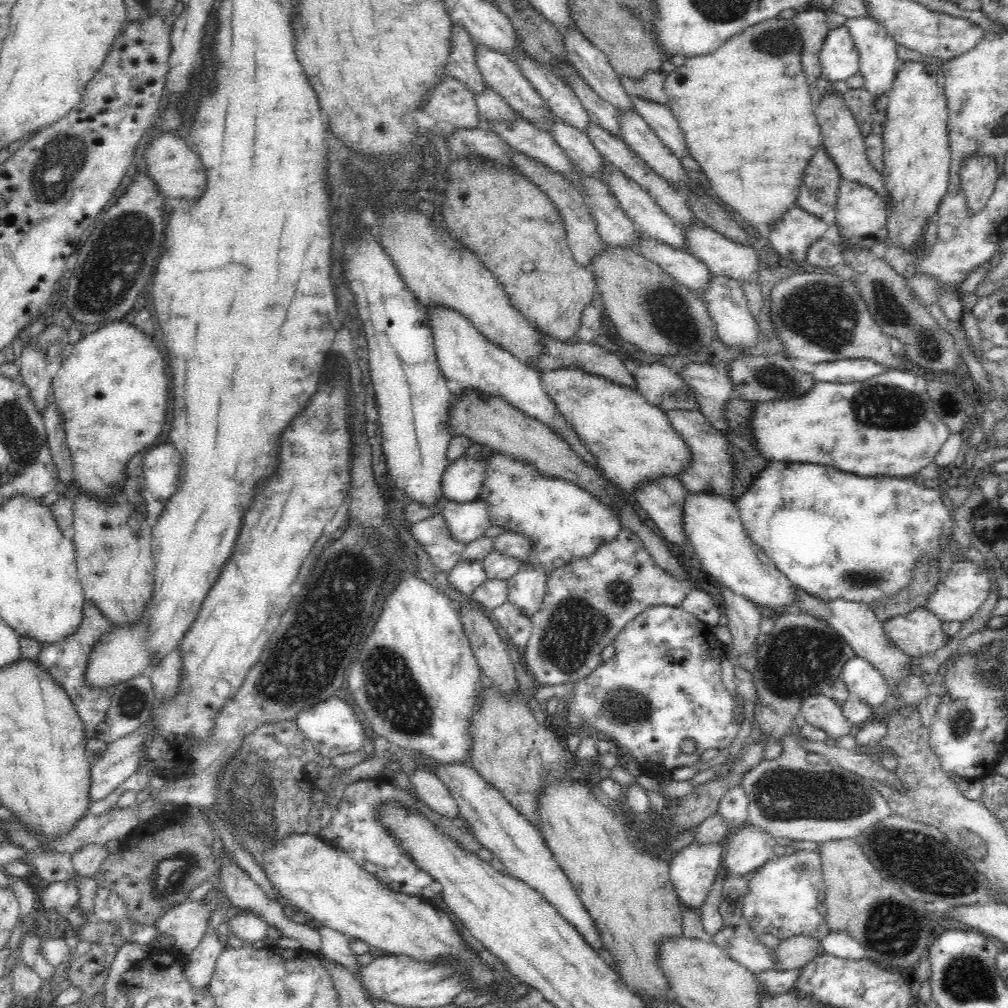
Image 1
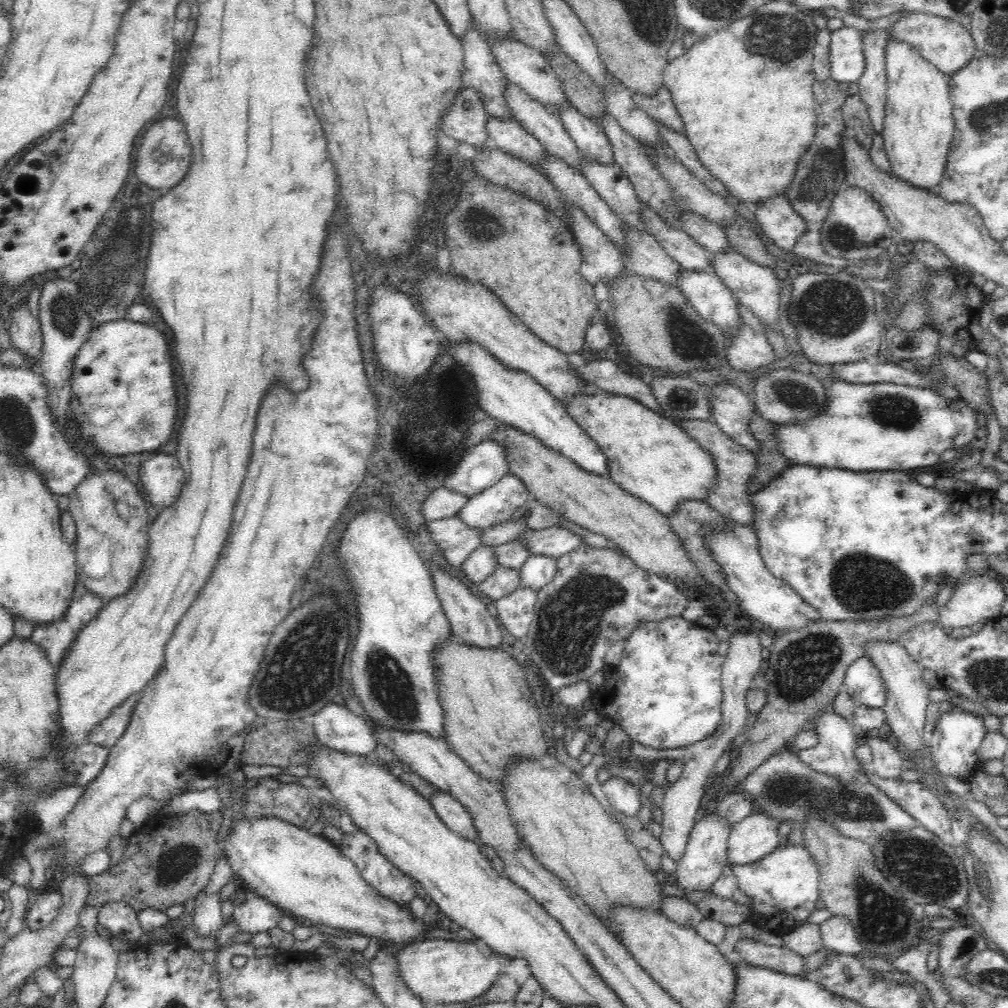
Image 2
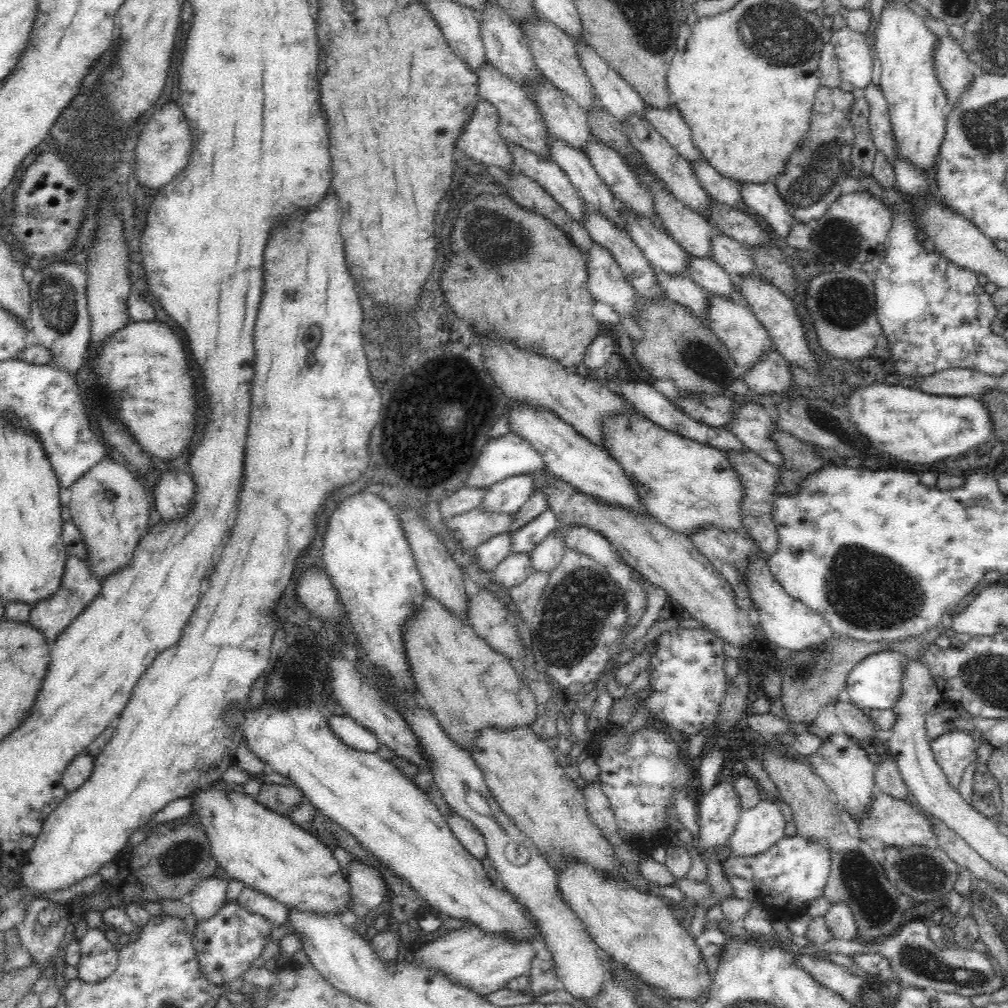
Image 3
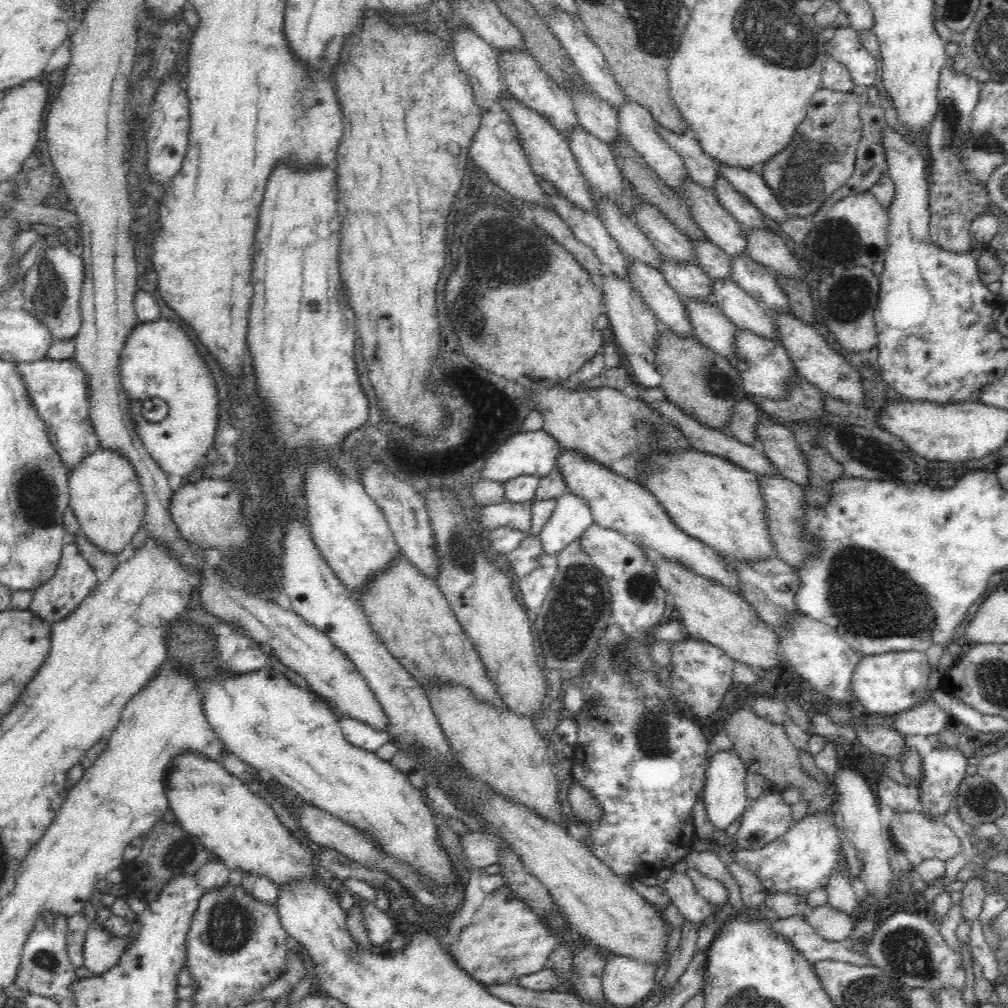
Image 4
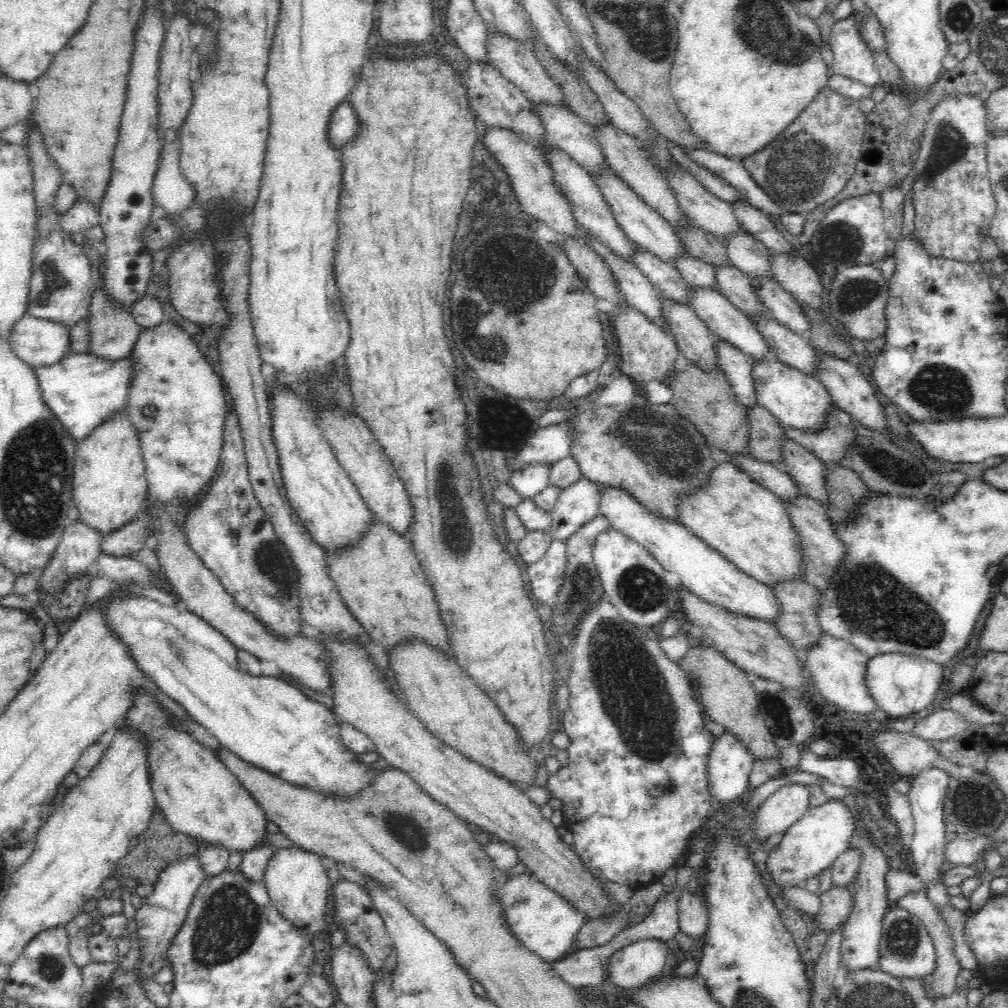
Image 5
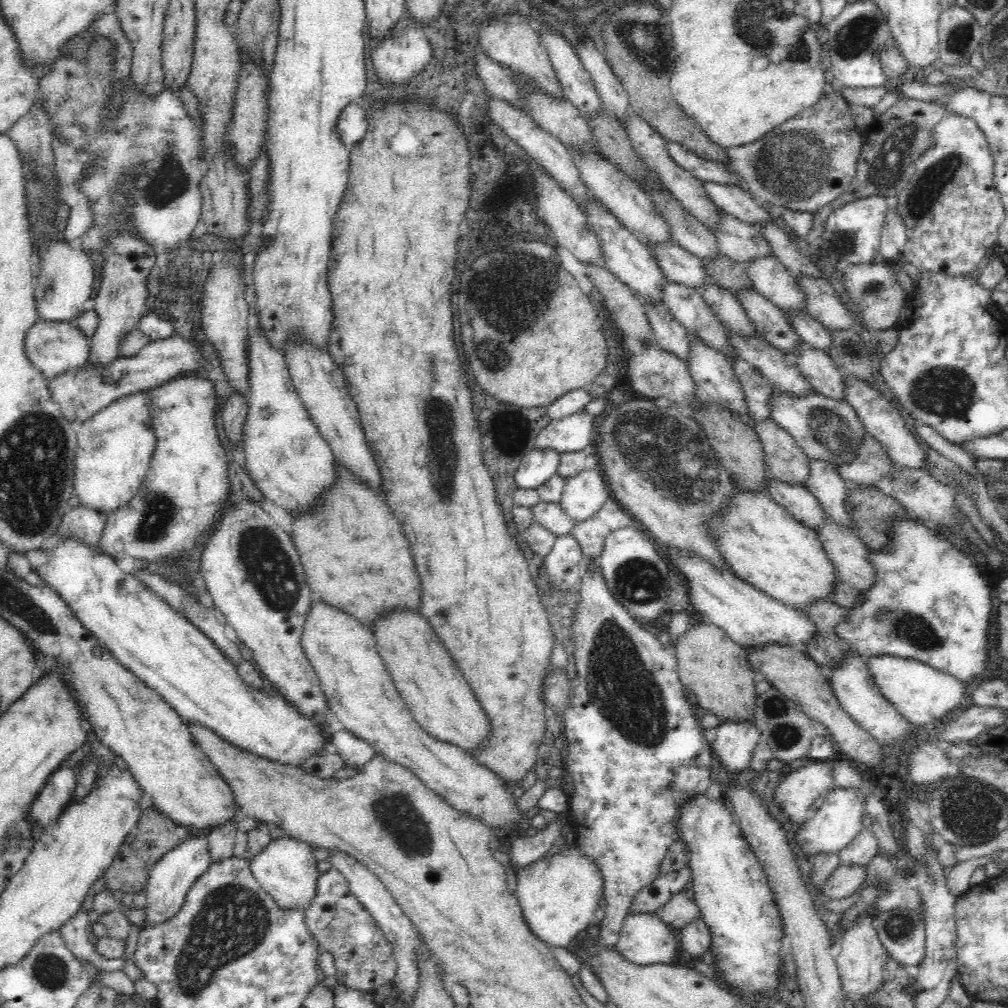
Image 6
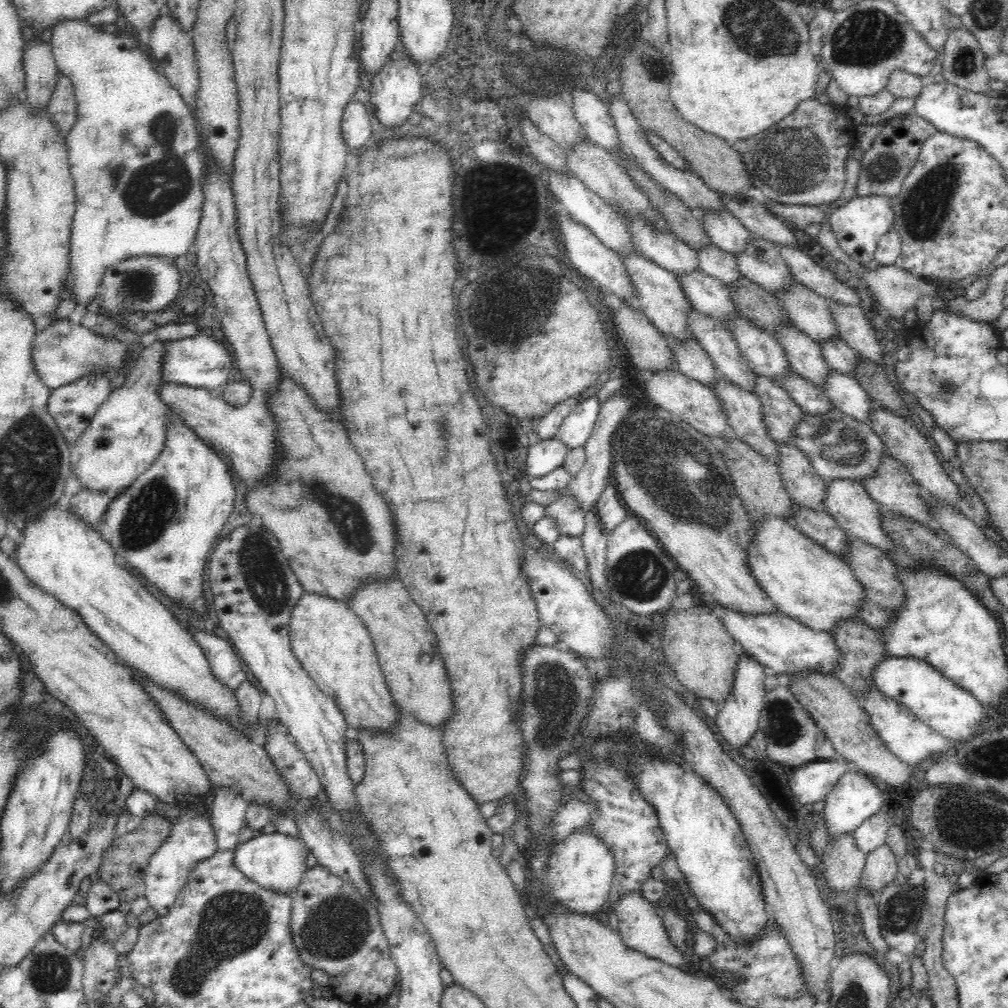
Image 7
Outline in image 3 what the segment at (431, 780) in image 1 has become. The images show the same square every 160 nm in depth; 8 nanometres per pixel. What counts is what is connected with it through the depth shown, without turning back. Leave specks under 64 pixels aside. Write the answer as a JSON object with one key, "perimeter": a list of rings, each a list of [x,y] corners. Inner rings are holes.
{"perimeter":[[[454,812],[446,819],[453,835],[462,843],[466,851],[482,862],[487,857],[487,846],[483,834],[470,821]]]}

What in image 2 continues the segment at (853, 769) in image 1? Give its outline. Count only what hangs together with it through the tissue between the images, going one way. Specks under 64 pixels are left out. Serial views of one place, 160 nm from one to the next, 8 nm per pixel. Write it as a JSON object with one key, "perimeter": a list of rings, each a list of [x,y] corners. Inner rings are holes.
{"perimeter":[[[864,768],[865,777],[874,783],[890,799],[894,800],[904,811],[910,813],[916,822],[938,837],[950,832],[952,819],[948,811],[943,808],[939,798],[928,791],[918,781],[904,781],[902,778],[886,780]]]}

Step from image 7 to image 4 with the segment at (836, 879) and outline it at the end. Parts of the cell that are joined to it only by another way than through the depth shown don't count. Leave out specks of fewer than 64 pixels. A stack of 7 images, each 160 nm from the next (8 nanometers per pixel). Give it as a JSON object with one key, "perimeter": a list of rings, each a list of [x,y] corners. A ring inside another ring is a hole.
{"perimeter":[[[827,902],[816,906],[806,916],[811,927],[826,940],[846,943],[854,918],[839,908],[832,908]]]}

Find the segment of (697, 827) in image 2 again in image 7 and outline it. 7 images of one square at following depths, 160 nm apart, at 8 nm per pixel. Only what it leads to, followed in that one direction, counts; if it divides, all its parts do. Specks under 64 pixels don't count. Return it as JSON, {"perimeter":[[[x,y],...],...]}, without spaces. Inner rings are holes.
{"perimeter":[[[737,644],[735,647],[739,660],[737,661],[735,672],[732,673],[734,684],[732,684],[732,690],[728,692],[728,696],[724,700],[724,706],[719,709],[714,720],[718,732],[724,736],[728,744],[733,746],[733,748],[740,748],[750,740],[751,734],[754,734],[759,728],[758,720],[767,691],[764,689],[765,668],[754,659],[748,657]]]}

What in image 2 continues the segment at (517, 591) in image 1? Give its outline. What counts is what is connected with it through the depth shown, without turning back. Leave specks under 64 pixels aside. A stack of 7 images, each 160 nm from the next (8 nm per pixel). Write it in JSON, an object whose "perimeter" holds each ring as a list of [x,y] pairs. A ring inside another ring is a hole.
{"perimeter":[[[531,554],[519,570],[522,586],[539,591],[554,579],[557,570],[557,560],[554,557]]]}

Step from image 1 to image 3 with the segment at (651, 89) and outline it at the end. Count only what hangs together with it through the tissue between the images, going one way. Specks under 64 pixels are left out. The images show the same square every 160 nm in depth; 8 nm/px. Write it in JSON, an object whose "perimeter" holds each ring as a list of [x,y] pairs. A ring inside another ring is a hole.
{"perimeter":[[[646,105],[644,118],[654,129],[666,138],[678,154],[693,164],[703,158],[691,137],[691,128],[683,120],[681,113],[673,105],[670,110],[657,110]]]}

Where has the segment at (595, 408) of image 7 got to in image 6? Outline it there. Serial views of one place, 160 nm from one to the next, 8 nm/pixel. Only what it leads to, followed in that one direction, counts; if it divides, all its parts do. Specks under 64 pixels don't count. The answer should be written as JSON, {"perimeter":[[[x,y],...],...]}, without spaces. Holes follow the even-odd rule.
{"perimeter":[[[585,410],[550,421],[537,436],[538,448],[553,448],[558,452],[588,451],[596,430],[594,417]]]}

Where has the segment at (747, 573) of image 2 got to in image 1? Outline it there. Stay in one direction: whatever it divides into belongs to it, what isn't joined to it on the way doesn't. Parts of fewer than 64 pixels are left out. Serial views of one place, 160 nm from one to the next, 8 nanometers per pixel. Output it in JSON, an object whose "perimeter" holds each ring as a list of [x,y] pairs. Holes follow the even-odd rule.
{"perimeter":[[[688,493],[684,505],[684,531],[711,580],[744,596],[762,610],[782,613],[788,606],[798,604],[798,593],[788,578],[746,533],[737,503],[732,499],[712,493]]]}

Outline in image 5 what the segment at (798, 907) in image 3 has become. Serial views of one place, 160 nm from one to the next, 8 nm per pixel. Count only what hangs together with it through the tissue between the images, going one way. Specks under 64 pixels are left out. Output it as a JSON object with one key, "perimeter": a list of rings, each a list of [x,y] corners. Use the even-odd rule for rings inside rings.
{"perimeter":[[[846,799],[829,800],[826,804],[809,808],[777,839],[777,848],[767,859],[770,878],[784,887],[804,885],[805,881],[831,866],[839,854],[851,847],[855,833],[854,815]]]}

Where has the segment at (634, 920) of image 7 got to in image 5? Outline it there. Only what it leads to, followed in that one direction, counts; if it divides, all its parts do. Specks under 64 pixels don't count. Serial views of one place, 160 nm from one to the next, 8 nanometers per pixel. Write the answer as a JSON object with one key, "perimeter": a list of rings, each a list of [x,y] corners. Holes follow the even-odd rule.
{"perimeter":[[[640,938],[628,946],[622,946],[616,950],[609,960],[610,980],[619,990],[626,994],[626,990],[642,986],[646,980],[659,977],[666,964],[666,956],[671,948],[671,942],[660,940],[659,938]]]}

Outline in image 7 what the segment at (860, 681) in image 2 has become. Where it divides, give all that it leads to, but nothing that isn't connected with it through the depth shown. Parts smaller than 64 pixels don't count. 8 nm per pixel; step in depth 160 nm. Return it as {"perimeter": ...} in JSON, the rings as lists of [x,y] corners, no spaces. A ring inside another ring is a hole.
{"perimeter":[[[888,657],[882,660],[874,668],[873,684],[882,694],[903,704],[924,724],[950,740],[966,742],[970,736],[980,732],[982,723],[988,718],[986,708],[971,692],[948,680],[928,662],[916,658]]]}

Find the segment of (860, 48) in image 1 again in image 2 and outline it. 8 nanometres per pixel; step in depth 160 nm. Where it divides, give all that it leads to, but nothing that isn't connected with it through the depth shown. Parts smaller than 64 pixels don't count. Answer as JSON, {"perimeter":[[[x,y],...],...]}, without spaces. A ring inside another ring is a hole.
{"perimeter":[[[872,29],[864,33],[864,57],[866,70],[859,82],[859,96],[868,108],[874,134],[882,134],[886,118],[887,77],[885,72],[885,49],[888,31]]]}

